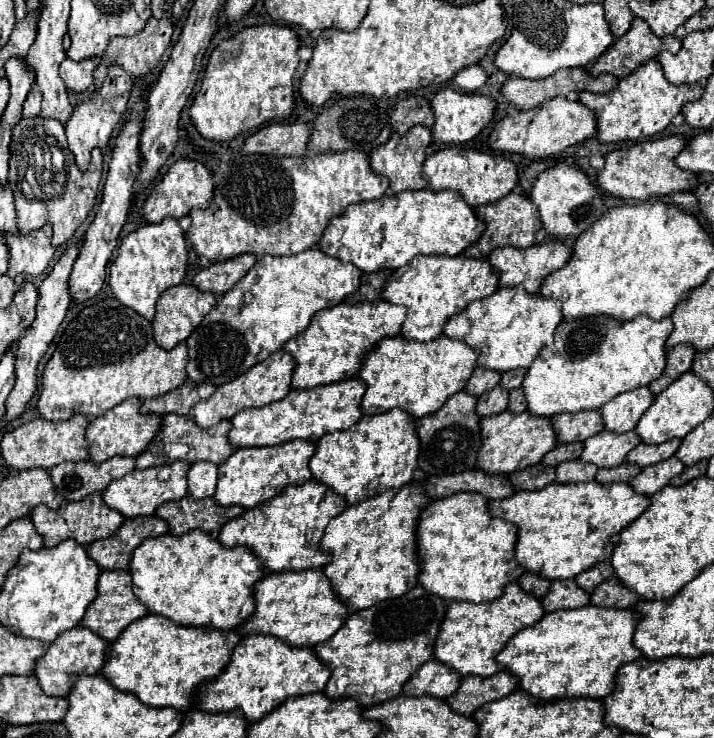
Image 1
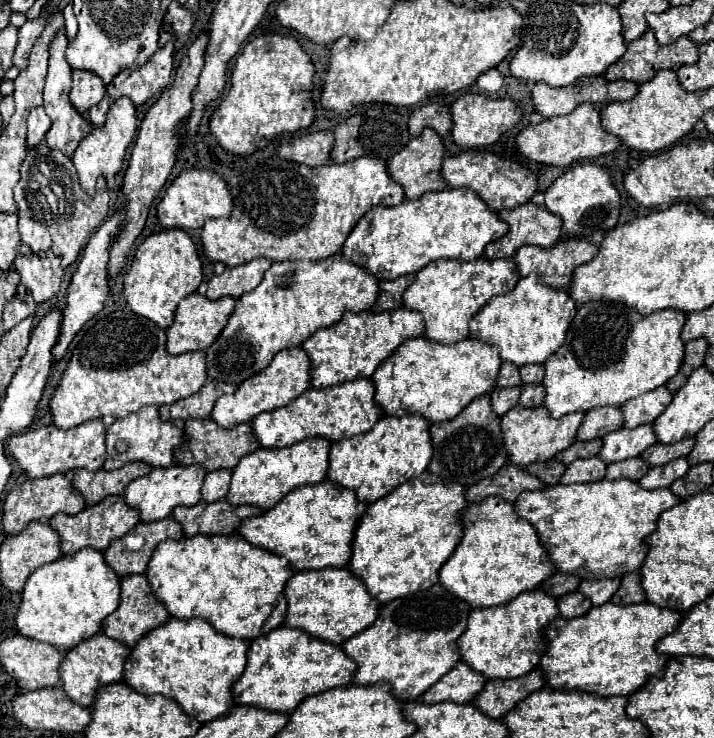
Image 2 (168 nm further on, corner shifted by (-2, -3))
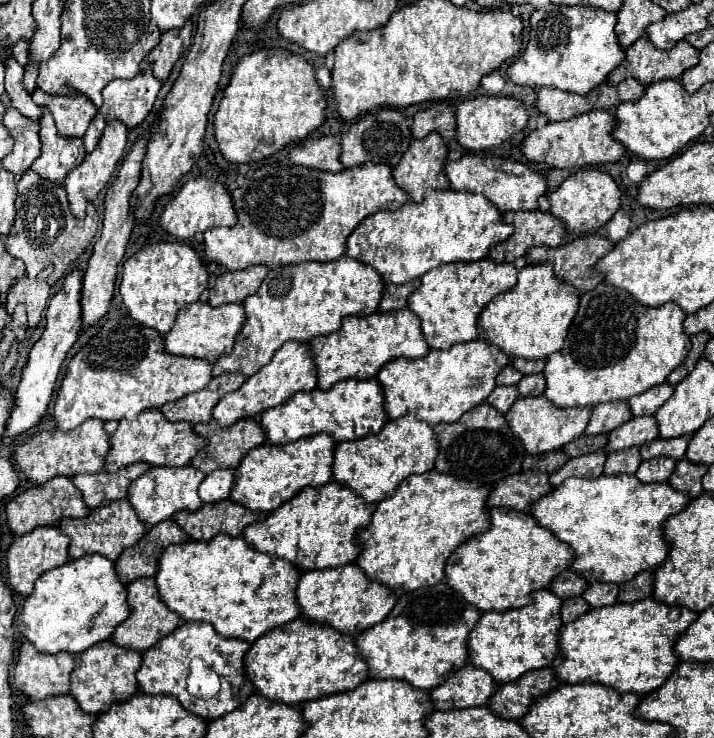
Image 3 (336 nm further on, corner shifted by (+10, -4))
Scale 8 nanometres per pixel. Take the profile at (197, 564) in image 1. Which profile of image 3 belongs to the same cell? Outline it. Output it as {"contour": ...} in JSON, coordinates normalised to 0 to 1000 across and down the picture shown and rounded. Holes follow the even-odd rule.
{"contour":[[[305,724],[294,734],[255,734],[235,740],[224,756],[218,770],[218,794],[224,813],[235,821],[235,827],[246,829],[255,840],[277,840],[291,843],[300,854],[314,864],[333,864],[353,873],[370,856],[389,851],[406,840],[415,840],[415,786],[420,775],[403,759],[387,756],[381,751],[367,751],[347,740],[339,726]]]}

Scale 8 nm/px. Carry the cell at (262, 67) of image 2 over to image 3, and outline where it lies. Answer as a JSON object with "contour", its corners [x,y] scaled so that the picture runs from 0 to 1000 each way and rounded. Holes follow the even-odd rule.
{"contour":[[[367,65],[353,73],[345,73],[328,89],[322,114],[314,122],[305,152],[300,154],[300,187],[311,211],[322,220],[356,220],[373,214],[406,192],[429,187],[440,179],[457,160],[454,154],[457,136],[443,114],[440,92],[417,73],[409,73],[395,65]]]}

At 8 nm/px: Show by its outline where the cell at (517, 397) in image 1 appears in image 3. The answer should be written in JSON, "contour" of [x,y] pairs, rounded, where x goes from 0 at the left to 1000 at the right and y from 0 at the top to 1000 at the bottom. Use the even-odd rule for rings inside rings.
{"contour":[[[742,507],[734,509],[725,518],[725,531],[731,539],[742,539],[742,537],[756,537],[762,534],[762,509],[759,507]]]}

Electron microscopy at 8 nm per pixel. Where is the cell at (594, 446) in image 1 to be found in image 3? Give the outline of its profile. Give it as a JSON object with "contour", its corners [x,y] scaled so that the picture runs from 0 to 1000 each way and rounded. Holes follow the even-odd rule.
{"contour":[[[894,564],[882,566],[877,575],[860,580],[852,588],[852,602],[846,604],[846,612],[863,612],[863,610],[877,610],[885,604],[902,604],[913,599],[922,591],[922,577],[916,564]]]}

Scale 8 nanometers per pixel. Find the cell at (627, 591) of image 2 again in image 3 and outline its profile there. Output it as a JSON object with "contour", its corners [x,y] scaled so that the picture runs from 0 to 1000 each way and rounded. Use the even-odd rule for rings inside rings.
{"contour":[[[916,772],[894,775],[885,786],[868,791],[866,799],[866,816],[894,816],[913,805],[913,789],[916,789]]]}

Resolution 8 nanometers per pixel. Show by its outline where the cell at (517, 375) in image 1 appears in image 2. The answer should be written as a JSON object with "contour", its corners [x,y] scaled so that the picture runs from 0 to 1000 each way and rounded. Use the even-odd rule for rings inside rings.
{"contour":[[[734,495],[728,500],[728,511],[731,511],[734,522],[745,519],[745,516],[759,519],[759,514],[762,514],[762,495]]]}

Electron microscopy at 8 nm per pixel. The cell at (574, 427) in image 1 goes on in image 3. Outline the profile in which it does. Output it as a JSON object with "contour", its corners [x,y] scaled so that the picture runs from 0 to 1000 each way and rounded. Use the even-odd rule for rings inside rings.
{"contour":[[[852,545],[846,550],[832,550],[829,566],[826,566],[818,588],[821,591],[852,588],[854,583],[880,572],[882,564],[885,561],[882,561],[882,553],[880,553],[880,545]]]}

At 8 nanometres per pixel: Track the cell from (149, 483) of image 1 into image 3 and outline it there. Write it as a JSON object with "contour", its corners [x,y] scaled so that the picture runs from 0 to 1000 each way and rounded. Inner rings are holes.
{"contour":[[[269,631],[258,634],[210,634],[204,642],[190,648],[179,661],[179,678],[188,686],[193,702],[207,713],[216,713],[227,705],[241,702],[249,691],[277,691],[283,686],[277,675],[277,656],[286,650],[286,642]]]}

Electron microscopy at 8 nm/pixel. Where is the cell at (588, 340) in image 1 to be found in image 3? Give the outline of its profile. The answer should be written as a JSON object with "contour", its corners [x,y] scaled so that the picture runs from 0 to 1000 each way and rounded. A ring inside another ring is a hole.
{"contour":[[[846,382],[838,385],[835,390],[812,401],[810,423],[793,455],[793,466],[801,466],[801,480],[787,474],[765,485],[765,496],[759,504],[765,515],[762,537],[782,553],[835,550],[840,545],[882,542],[885,537],[894,537],[908,526],[927,520],[933,509],[955,493],[966,469],[966,461],[955,444],[958,431],[961,425],[947,412],[905,417],[885,407],[880,398],[874,398],[874,393],[860,393],[860,388]]]}

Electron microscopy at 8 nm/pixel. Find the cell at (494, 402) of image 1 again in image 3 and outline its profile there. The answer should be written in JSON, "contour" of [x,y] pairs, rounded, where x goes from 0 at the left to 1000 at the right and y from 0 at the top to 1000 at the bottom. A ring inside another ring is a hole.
{"contour":[[[695,523],[686,537],[681,539],[681,545],[686,550],[692,550],[697,558],[709,561],[711,553],[717,550],[717,545],[725,539],[725,526],[723,523]]]}

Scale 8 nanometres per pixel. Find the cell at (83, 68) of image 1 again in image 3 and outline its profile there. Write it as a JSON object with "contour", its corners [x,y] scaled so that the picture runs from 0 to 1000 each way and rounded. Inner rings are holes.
{"contour":[[[101,117],[90,127],[78,127],[78,130],[50,122],[48,136],[70,149],[78,173],[84,176],[84,182],[92,184],[118,184],[123,165],[134,154],[134,144],[126,138],[126,133],[101,122]]]}

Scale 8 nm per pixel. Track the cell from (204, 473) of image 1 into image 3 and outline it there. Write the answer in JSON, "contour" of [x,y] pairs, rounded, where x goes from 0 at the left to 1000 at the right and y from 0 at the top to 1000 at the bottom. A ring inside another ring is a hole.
{"contour":[[[300,637],[297,642],[291,642],[280,661],[277,661],[277,672],[283,680],[305,680],[305,678],[317,678],[325,661],[325,637]]]}

